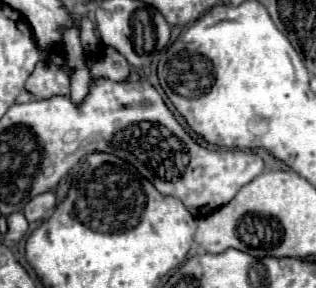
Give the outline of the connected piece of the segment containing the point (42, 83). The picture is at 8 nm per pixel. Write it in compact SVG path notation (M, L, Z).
M63 46L49 50L49 54L35 66L33 74L25 82L25 90L35 100L45 100L53 96L69 96L73 68L67 64Z

